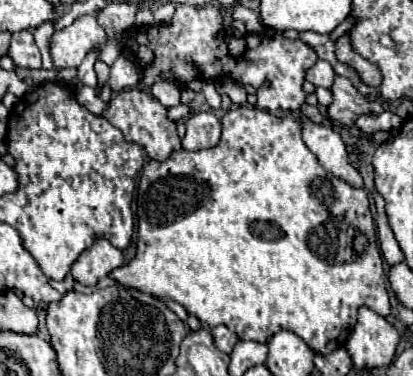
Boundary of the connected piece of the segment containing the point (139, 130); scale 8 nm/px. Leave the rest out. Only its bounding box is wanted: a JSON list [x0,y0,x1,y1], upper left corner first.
[101,88,181,162]

